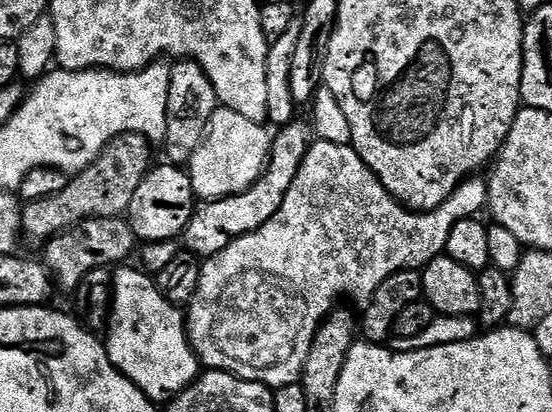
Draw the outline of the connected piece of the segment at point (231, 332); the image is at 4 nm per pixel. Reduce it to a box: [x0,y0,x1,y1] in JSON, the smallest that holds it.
[185,140,487,390]

